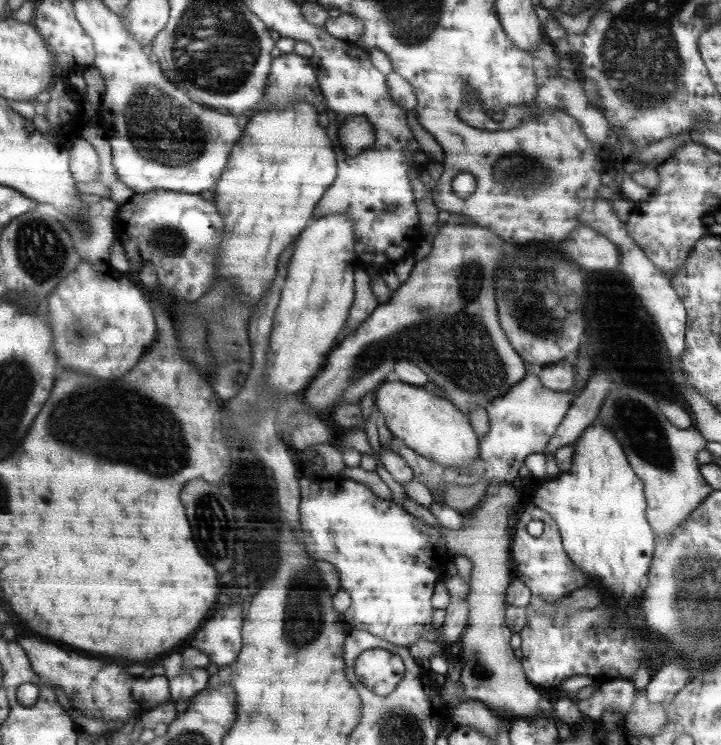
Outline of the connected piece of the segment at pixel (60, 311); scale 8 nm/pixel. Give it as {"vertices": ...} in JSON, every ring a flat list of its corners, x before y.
{"vertices":[[84,260,50,295,48,316,61,366,66,370,76,370,80,374,114,380,137,366,144,350,156,340,157,325,154,324,152,306,142,294,142,290,124,274,120,274,120,278,106,274,107,268,107,263,89,264]]}

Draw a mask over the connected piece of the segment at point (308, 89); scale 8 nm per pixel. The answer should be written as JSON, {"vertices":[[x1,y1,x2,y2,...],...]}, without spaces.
{"vertices":[[278,53,268,75,268,90,258,103,257,112,276,104,288,106,294,100,310,102,318,112,325,112,327,101,318,84,318,74,308,57,291,53]]}

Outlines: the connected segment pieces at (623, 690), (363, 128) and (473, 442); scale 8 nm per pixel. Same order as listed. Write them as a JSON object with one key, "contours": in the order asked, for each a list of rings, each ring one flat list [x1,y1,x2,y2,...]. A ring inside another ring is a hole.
{"contours":[[[616,679,608,682,601,681,598,690,590,698,574,697,573,700,578,704,582,715,594,721,600,722,602,714,609,708,619,712,624,721,626,713,632,707,634,695,636,695,636,687,630,679]],[[356,116,346,119,340,125,338,137,344,146,344,152,350,156,358,156,360,152,374,144,376,131,366,117]],[[391,376,377,386,374,406,377,412,384,415,385,424,393,436,403,440,408,448,425,456,428,461,435,461,445,468,466,469,480,456,479,437,472,428,469,416,433,392,405,384]]]}

